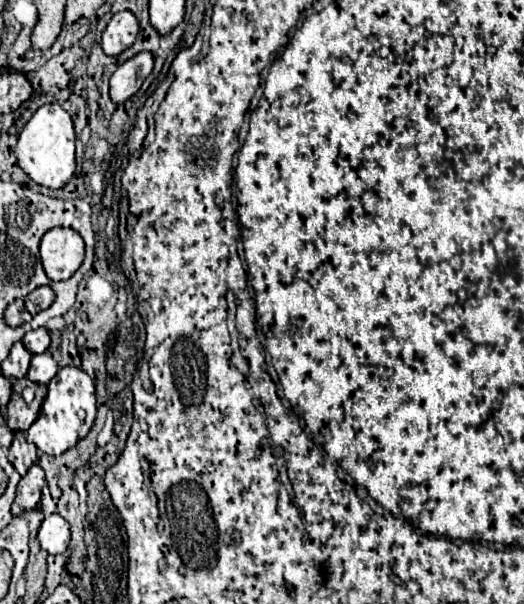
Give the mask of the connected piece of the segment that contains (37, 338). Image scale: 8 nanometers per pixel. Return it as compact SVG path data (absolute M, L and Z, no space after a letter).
M34 329L34 331L28 331L22 339L24 347L30 351L30 353L44 353L48 351L50 347L50 333L46 329Z

